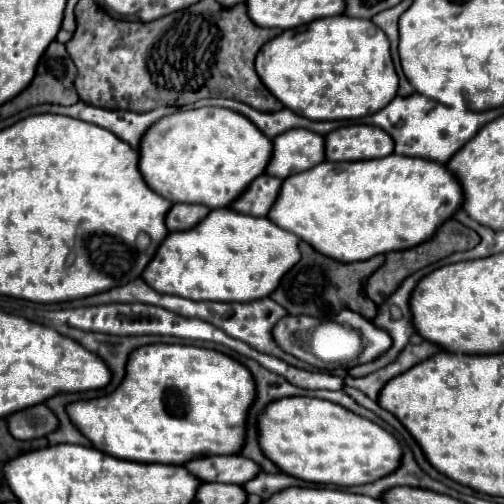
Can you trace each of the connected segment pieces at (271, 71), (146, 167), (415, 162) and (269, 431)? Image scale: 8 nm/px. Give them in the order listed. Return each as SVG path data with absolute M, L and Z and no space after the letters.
M330 16L312 20L306 26L286 30L266 42L256 56L256 72L264 86L292 112L310 120L354 120L382 110L398 90L398 76L390 58L390 42L386 34L372 26L372 20L350 16Z
M196 108L196 110L180 110L170 114L168 118L160 118L148 134L140 140L140 172L146 184L172 204L188 202L188 204L204 204L208 208L226 208L232 200L236 200L250 182L260 176L268 164L272 154L272 142L266 138L248 118L224 108Z
M390 154L386 158L360 162L324 160L312 170L304 170L292 178L286 178L280 190L280 198L276 198L276 206L272 206L268 218L276 226L296 234L300 240L308 242L312 248L328 258L334 258L338 262L360 262L376 254L406 250L428 240L436 232L436 228L462 206L460 202L462 188L444 164L424 158Z
M280 398L258 414L258 444L262 454L284 474L316 484L356 486L374 482L400 462L400 446L378 424L318 398Z

